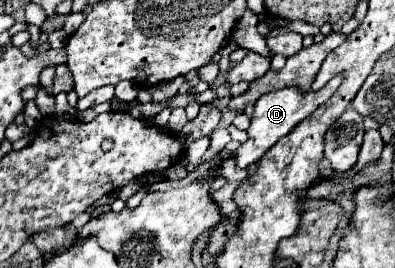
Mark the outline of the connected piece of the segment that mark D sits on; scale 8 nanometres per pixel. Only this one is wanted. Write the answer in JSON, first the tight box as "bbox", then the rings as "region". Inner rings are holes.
{"bbox":[234,77,342,169],"region":[[[334,77],[324,89],[320,89],[316,93],[302,93],[300,89],[290,87],[290,89],[280,89],[280,91],[272,91],[272,93],[262,95],[254,105],[252,121],[250,121],[250,127],[246,129],[248,141],[242,143],[234,153],[236,167],[246,169],[248,165],[256,163],[270,147],[274,147],[284,135],[288,135],[300,121],[310,117],[324,101],[328,101],[328,97],[332,97],[332,93],[340,87],[340,83],[342,83],[342,77]]]}

